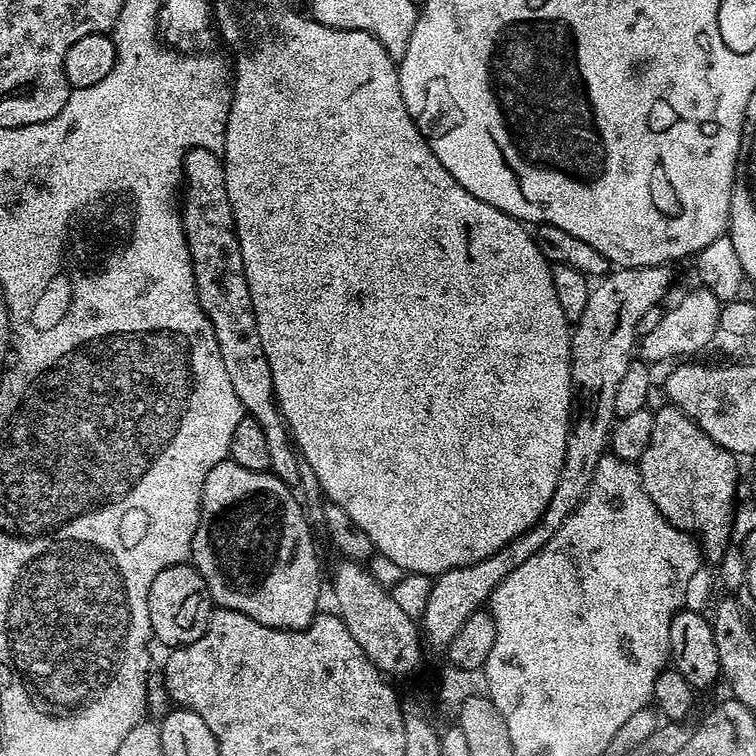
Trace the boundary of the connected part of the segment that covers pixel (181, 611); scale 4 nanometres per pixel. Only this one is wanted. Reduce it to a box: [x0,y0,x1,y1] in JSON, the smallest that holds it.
[148,562,214,650]

